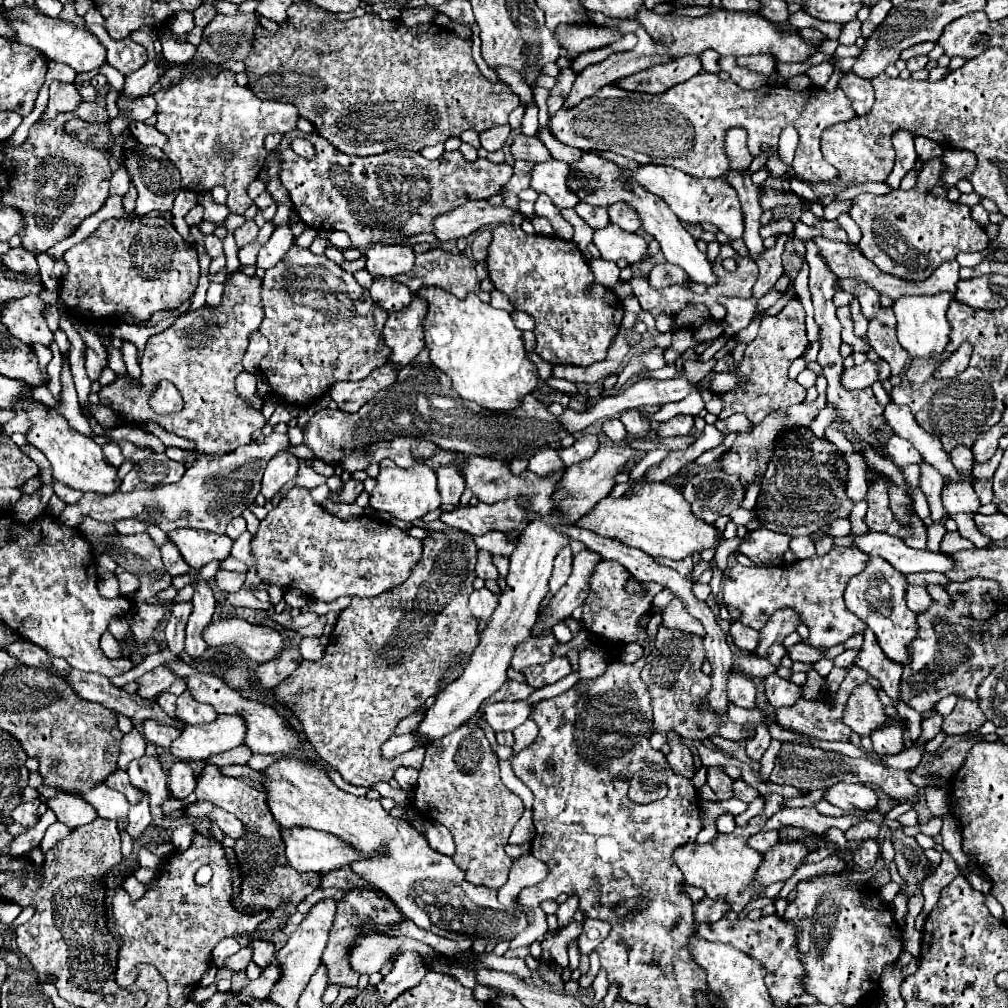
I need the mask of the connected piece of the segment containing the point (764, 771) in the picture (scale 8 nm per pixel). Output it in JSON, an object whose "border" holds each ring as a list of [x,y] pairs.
{"border":[[[771,739],[771,745],[769,745],[769,749],[765,751],[765,755],[763,755],[763,759],[761,759],[761,769],[759,769],[759,779],[765,781],[765,783],[769,781],[769,775],[771,775],[771,771],[773,771],[773,763],[775,763],[777,753],[779,753],[779,741],[777,741],[777,739]]]}

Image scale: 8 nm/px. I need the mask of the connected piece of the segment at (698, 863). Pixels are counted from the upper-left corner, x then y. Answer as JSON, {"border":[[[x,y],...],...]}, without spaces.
{"border":[[[767,793],[763,795],[765,805],[763,811],[755,816],[747,823],[747,827],[735,827],[733,833],[727,835],[715,835],[711,841],[707,843],[685,843],[681,847],[677,847],[673,851],[673,861],[677,863],[677,867],[683,871],[685,883],[693,885],[693,887],[701,887],[707,897],[725,897],[735,913],[741,913],[747,903],[753,899],[753,895],[763,893],[763,889],[745,889],[741,893],[743,885],[749,885],[753,881],[753,873],[757,873],[757,865],[761,865],[761,853],[757,853],[755,849],[749,849],[745,845],[745,841],[749,839],[749,835],[761,831],[761,827],[765,825],[767,819],[771,819],[777,811],[781,811],[785,807],[785,799],[777,793]]]}

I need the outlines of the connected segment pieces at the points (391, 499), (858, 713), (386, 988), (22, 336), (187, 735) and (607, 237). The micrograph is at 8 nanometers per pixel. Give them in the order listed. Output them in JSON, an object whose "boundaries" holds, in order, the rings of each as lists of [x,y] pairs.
{"boundaries":[[[[385,459],[379,463],[379,475],[375,477],[375,489],[369,493],[369,505],[375,511],[389,513],[397,519],[411,523],[413,519],[421,519],[429,511],[441,505],[437,493],[437,477],[427,465],[413,465],[413,467],[397,467],[393,461]]],[[[869,683],[859,685],[851,691],[841,721],[859,735],[869,735],[873,729],[877,729],[877,725],[883,725],[887,721],[883,703],[877,699],[877,691]]],[[[417,951],[401,953],[401,957],[397,957],[393,963],[391,973],[385,975],[383,981],[375,985],[379,1003],[389,1005],[401,993],[415,987],[421,981],[421,977],[425,977],[425,973],[427,973],[425,965],[421,965],[421,961],[417,961]]],[[[27,295],[23,299],[11,301],[1,321],[7,325],[13,337],[28,345],[40,343],[48,347],[53,341],[53,333],[41,315],[43,307],[45,305],[37,295]]],[[[217,717],[209,725],[185,725],[181,735],[171,743],[169,753],[179,761],[205,761],[213,755],[235,749],[245,739],[241,717]]],[[[609,225],[607,229],[597,229],[593,235],[595,247],[601,251],[601,257],[607,261],[627,259],[629,263],[637,263],[645,257],[647,243],[637,233],[625,233],[617,229],[617,225]]]]}

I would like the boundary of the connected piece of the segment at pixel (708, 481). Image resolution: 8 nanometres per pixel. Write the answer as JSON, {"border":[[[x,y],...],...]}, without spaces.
{"border":[[[703,469],[691,477],[683,489],[691,513],[705,523],[715,523],[721,515],[729,515],[745,497],[737,477],[721,473],[721,469]]]}

